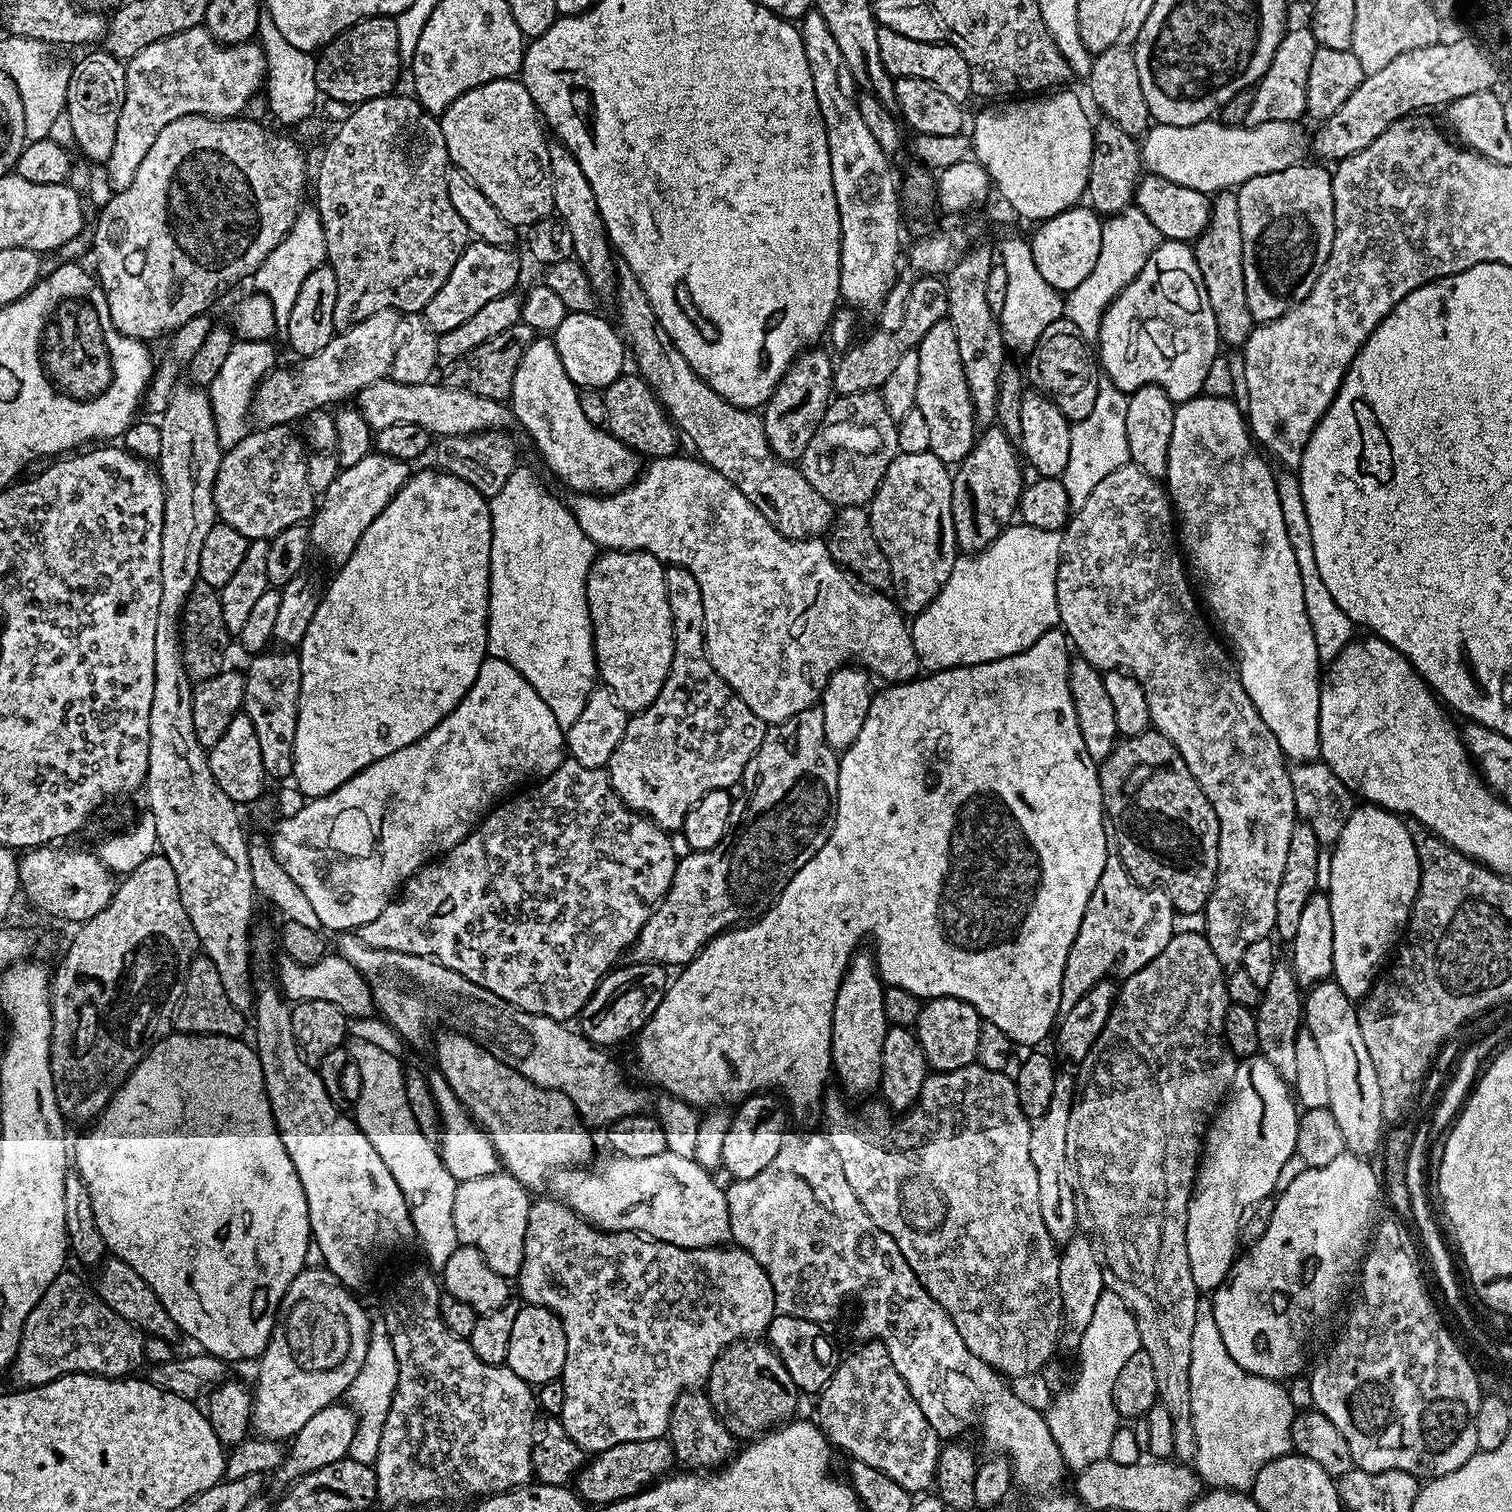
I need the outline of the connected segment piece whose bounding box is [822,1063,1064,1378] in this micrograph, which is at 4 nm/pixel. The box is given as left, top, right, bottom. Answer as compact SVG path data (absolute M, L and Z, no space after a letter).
M977 1063L953 1072L932 1072L924 1079L922 1094L914 1107L895 1118L887 1111L876 1112L865 1124L860 1125L852 1124L847 1106L838 1097L830 1096L822 1104L822 1113L824 1112L825 1118L833 1124L832 1129L827 1129L826 1135L830 1142L834 1142L834 1150L838 1150L842 1170L850 1181L854 1194L858 1194L858 1202L862 1202L866 1214L874 1218L874 1226L878 1226L878 1230L886 1230L886 1234L890 1234L890 1238L898 1242L902 1258L910 1262L910 1270L914 1270L918 1282L927 1290L930 1298L934 1298L934 1302L938 1302L938 1306L946 1310L958 1334L962 1334L962 1342L966 1342L968 1349L978 1358L982 1358L982 1362L986 1362L1005 1377L1040 1372L1043 1364L1058 1352L1060 1334L1064 1326L1062 1294L1058 1290L1060 1257L1058 1245L1050 1238L1050 1234L1046 1234L1046 1226L1042 1223L1042 1209L1038 1206L1038 1174L1034 1174L1034 1162L1030 1162L1032 1124L1018 1102L1015 1079L1008 1072L986 1070Z

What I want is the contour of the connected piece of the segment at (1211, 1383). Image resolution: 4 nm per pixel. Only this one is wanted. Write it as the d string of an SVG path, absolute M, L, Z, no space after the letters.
M1206 1298L1196 1303L1194 1334L1191 1335L1190 1404L1191 1417L1194 1418L1194 1438L1198 1438L1194 1467L1209 1489L1226 1488L1247 1493L1253 1478L1258 1470L1262 1470L1262 1466L1266 1466L1266 1462L1292 1452L1290 1430L1294 1409L1287 1387L1283 1383L1248 1372L1238 1366L1234 1358L1230 1358L1230 1350L1226 1350L1226 1342L1222 1342L1222 1334L1218 1334L1218 1322L1214 1322L1211 1301Z

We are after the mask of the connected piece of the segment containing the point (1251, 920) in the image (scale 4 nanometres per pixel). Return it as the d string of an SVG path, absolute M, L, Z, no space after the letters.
M1129 462L1123 464L1118 470L1114 470L1114 474L1106 474L1106 478L1102 478L1102 482L1098 482L1098 486L1094 486L1094 490L1090 490L1090 498L1086 498L1086 502L1082 502L1071 513L1068 523L1062 529L1056 593L1058 594L1058 610L1063 631L1074 645L1075 651L1076 648L1080 651L1077 652L1079 659L1085 660L1097 670L1123 670L1140 683L1146 694L1146 702L1150 706L1150 718L1155 731L1170 738L1172 745L1182 754L1186 766L1190 766L1190 774L1194 774L1198 786L1202 786L1202 794L1206 794L1206 798L1210 798L1210 806L1214 806L1214 814L1218 818L1218 830L1220 831L1218 874L1214 882L1214 890L1203 910L1206 918L1204 935L1207 936L1210 950L1214 950L1220 964L1236 966L1243 961L1246 949L1251 944L1265 939L1275 929L1278 886L1282 886L1282 866L1286 866L1286 853L1290 851L1290 833L1293 832L1298 817L1294 806L1292 773L1286 763L1286 757L1280 751L1274 734L1270 734L1270 726L1266 726L1266 722L1262 722L1262 714L1258 714L1254 702L1250 702L1250 694L1246 694L1246 690L1242 686L1240 673L1229 649L1223 643L1220 645L1216 641L1217 633L1214 631L1213 625L1207 619L1204 621L1200 617L1201 605L1198 603L1198 596L1193 585L1192 588L1188 585L1188 580L1190 581L1190 576L1186 571L1181 549L1178 547L1178 532L1174 527L1172 501L1162 487L1161 481L1155 476L1146 474L1136 464Z

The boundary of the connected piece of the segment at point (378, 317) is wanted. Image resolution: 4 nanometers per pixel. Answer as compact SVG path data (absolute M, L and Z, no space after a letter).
M392 308L378 310L378 314L370 314L370 318L344 332L336 332L318 354L303 357L297 368L288 370L280 366L269 372L252 394L251 419L266 428L273 428L275 424L288 426L293 423L291 420L300 422L311 412L331 409L355 397L366 386L385 379L394 362L400 318L401 313Z

